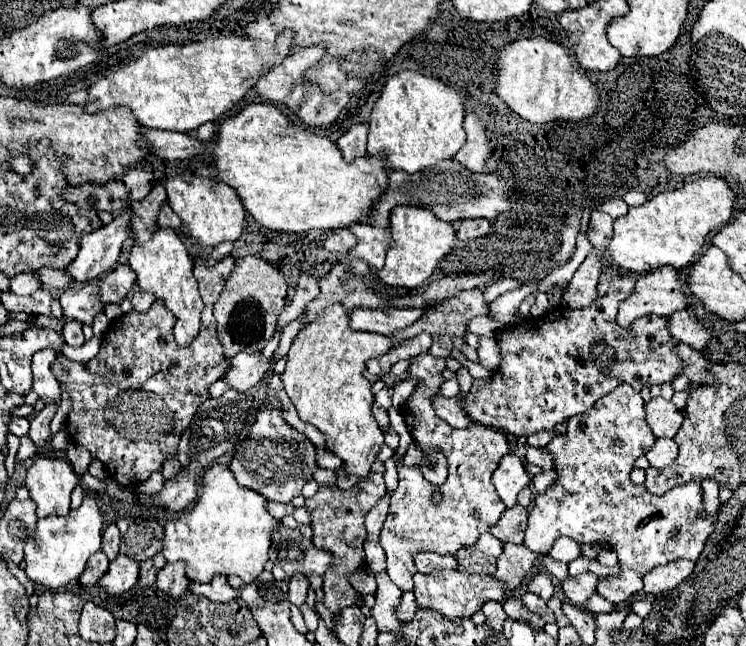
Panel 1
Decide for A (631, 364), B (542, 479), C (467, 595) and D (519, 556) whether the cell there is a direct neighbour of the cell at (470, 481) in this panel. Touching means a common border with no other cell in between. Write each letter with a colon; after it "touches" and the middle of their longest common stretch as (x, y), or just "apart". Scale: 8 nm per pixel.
A: touches (488, 426)
B: apart
C: touches (414, 581)
D: apart

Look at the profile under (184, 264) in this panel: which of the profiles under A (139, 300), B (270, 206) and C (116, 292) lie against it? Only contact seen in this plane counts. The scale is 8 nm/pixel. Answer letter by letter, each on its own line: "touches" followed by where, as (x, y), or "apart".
A: touches (147, 291)
B: apart
C: touches (134, 274)

